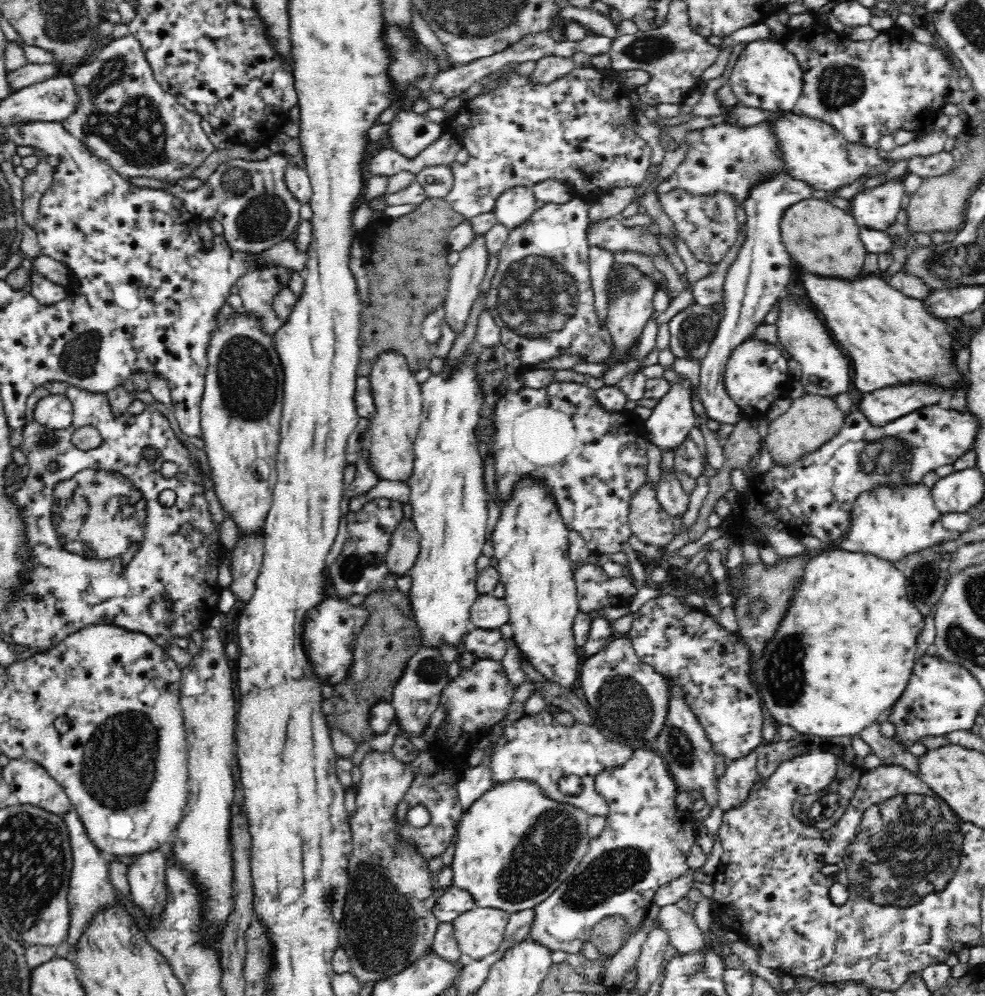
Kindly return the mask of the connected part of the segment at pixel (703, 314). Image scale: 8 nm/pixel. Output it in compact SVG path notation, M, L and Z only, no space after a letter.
M694 301L668 321L670 350L675 358L702 360L719 328L721 312Z

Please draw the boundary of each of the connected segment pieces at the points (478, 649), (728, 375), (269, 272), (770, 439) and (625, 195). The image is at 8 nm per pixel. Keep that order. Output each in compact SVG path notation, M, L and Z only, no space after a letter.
M469 629L463 637L464 647L476 658L501 661L506 654L506 642L500 629Z
M755 336L732 351L724 375L727 393L741 407L745 417L749 413L765 412L775 400L783 398L784 384L790 380L792 376L788 368L788 356L783 349L776 344L757 340Z
M270 266L266 270L244 274L244 277L236 282L243 301L242 311L258 319L260 329L267 336L276 334L283 324L273 309L272 299L276 296L276 290L288 286L291 275L291 270L282 266Z
M805 393L800 398L792 399L791 405L784 414L768 422L765 444L771 458L778 464L790 464L792 460L818 450L818 447L838 434L846 415L847 413L842 411L830 397Z
M640 184L636 186L620 186L620 188L612 188L608 194L604 194L600 202L592 203L589 210L589 221L602 221L603 218L612 218L619 216L624 209L630 205L636 197L636 190Z

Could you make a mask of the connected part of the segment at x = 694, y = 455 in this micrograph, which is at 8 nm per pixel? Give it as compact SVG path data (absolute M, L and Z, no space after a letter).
M690 438L675 447L674 453L676 477L681 483L682 491L689 496L694 488L698 486L698 478L700 478L701 466L705 458L700 449L698 449L698 445Z

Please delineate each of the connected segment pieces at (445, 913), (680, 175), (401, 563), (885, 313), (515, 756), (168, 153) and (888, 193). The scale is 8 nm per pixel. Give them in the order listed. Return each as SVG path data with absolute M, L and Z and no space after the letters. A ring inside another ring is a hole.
M453 885L444 890L444 893L437 900L433 913L440 923L452 923L463 912L472 910L474 907L474 897L468 891Z
M764 121L749 127L732 127L724 122L696 129L688 132L686 142L686 156L675 172L657 185L658 195L668 193L674 187L704 194L725 190L730 195L736 195L738 203L742 206L754 182L762 180L762 174L772 176L776 172L785 171L782 157L778 153L776 137L774 133L770 133L770 127Z
M404 518L393 532L387 552L386 567L394 577L409 574L420 552L419 534L411 519Z
M804 274L800 280L831 339L852 361L857 390L870 393L912 380L935 380L954 390L960 373L950 361L951 334L945 321L926 312L921 300L910 298L874 274L850 280Z
M545 716L524 718L508 724L503 729L502 741L494 746L489 766L494 782L525 778L537 782L548 798L571 804L589 816L607 817L609 808L606 799L598 794L595 778L605 770L621 767L633 758L636 749L637 747L630 746L630 740L617 736L610 738L606 730L586 724L568 727ZM570 775L580 778L580 796L566 796L558 788L558 782Z
M128 33L122 38L117 39L118 42L116 42L114 39L109 39L108 42L105 44L105 47L100 48L95 54L94 58L90 62L86 62L82 66L78 67L78 70L75 70L73 74L71 75L72 81L74 81L74 87L76 87L76 93L78 93L78 102L76 102L76 110L66 118L66 120L62 120L62 126L72 135L74 135L76 138L79 138L82 142L85 143L85 145L98 156L101 156L101 158L105 158L122 176L129 176L130 178L136 178L137 176L146 176L146 178L154 178L159 181L163 181L166 183L170 183L171 181L177 181L181 182L181 180L186 179L190 175L193 174L194 170L197 169L203 162L203 160L209 155L214 152L215 148L212 145L212 142L208 139L208 136L204 133L204 130L202 130L202 126L200 126L200 120L201 115L198 114L194 110L188 110L182 103L178 102L176 100L176 97L172 96L170 93L167 93L161 86L158 84L157 79L154 76L153 73L153 67L150 66L150 63L148 62L148 59L145 55L145 50L142 48L141 42L132 34Z
M905 175L890 179L876 188L858 192L850 201L850 215L858 227L886 231L894 225L902 209Z

